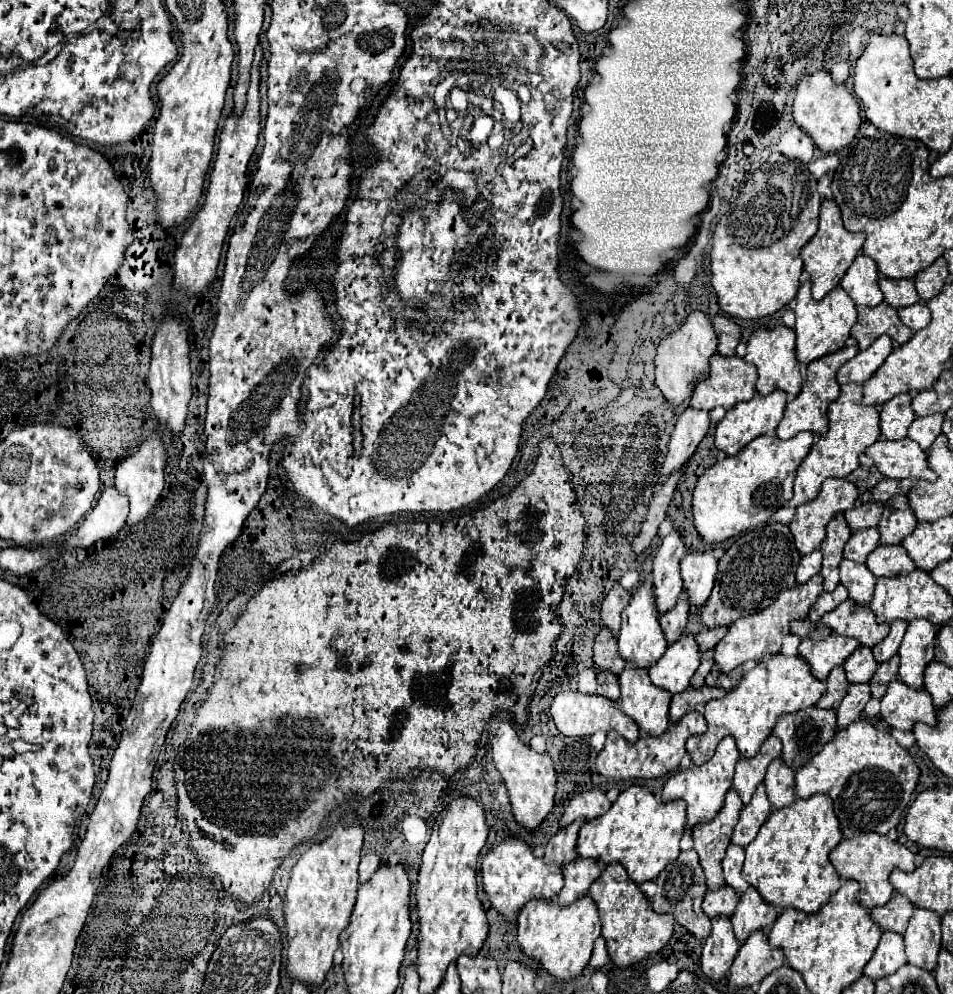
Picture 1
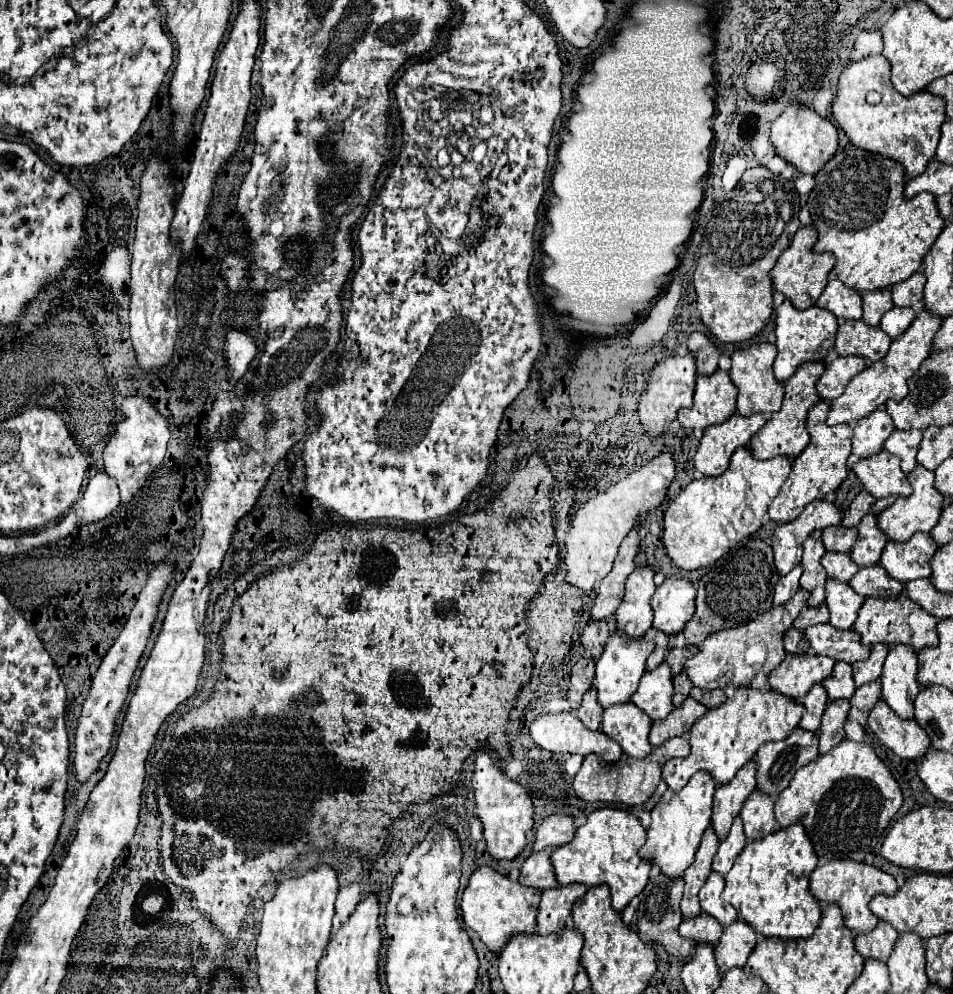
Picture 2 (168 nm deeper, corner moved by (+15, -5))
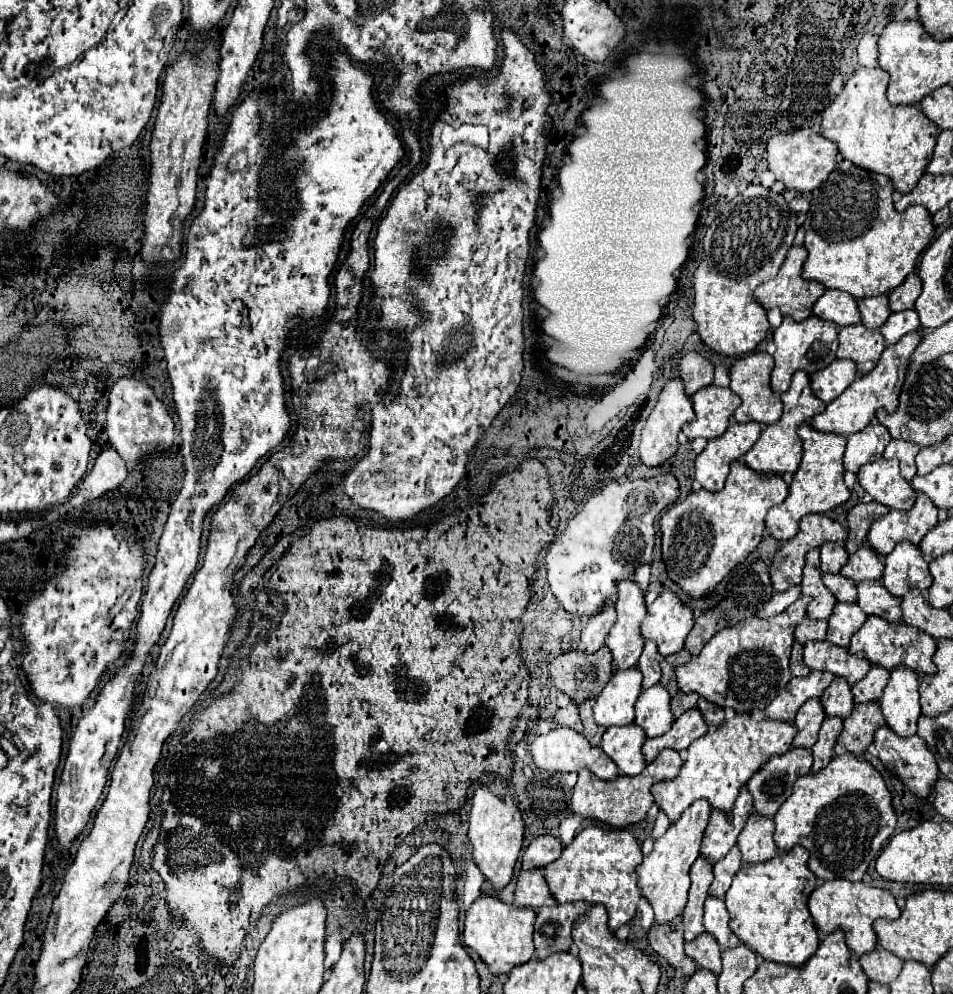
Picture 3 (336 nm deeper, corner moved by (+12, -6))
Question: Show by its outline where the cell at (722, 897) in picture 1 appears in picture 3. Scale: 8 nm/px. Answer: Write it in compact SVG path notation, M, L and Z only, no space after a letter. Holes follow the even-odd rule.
M701 933L693 941L687 941L685 953L691 959L695 959L701 967L705 967L717 975L721 973L721 947L711 933Z

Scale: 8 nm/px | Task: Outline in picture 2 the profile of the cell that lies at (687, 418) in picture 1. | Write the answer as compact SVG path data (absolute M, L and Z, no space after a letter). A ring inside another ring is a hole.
M662 452L652 462L642 466L638 472L626 476L608 490L596 494L582 508L578 508L564 540L564 580L568 584L574 584L582 592L590 592L596 580L604 578L612 570L612 562L618 554L620 542L628 536L628 532L664 502L674 476L676 472L672 454Z

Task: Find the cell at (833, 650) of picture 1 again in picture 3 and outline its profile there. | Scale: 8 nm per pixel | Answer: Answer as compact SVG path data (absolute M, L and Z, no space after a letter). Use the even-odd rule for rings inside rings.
M811 669L811 673L807 677L791 677L791 681L769 703L767 717L793 721L799 707L807 699L819 697L833 679L835 679L835 675L831 675L829 671L817 671L817 669Z

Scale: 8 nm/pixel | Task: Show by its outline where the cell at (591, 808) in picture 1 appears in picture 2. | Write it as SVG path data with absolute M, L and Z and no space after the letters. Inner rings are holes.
M548 816L536 830L536 840L532 850L544 850L544 848L558 848L568 844L574 838L574 818L572 816Z

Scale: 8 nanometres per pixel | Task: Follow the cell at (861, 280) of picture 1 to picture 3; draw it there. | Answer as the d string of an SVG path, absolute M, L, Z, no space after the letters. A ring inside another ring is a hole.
M827 289L817 299L817 303L813 305L813 315L833 321L841 327L855 325L861 321L861 313L857 309L857 299L845 291L837 291L837 289Z

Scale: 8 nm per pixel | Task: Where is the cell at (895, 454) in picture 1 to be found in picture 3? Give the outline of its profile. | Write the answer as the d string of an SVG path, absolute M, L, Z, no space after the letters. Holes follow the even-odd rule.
M879 459L867 463L857 475L861 487L873 497L873 501L883 503L891 509L911 509L915 503L915 491L909 481L901 477L899 459Z

